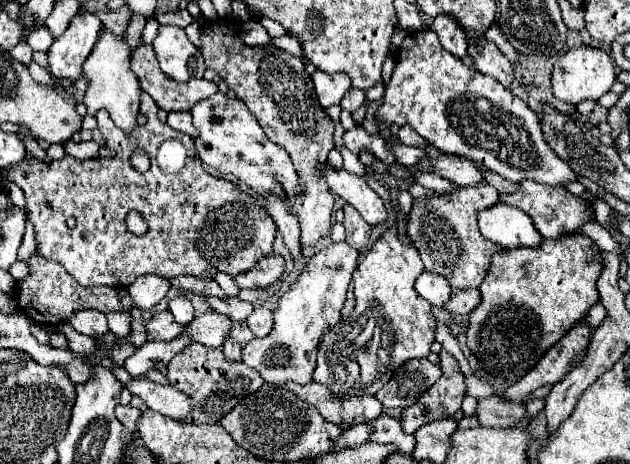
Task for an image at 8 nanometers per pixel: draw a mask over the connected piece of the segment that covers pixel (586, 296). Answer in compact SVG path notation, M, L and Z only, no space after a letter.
M570 233L560 239L544 239L540 247L516 247L504 249L494 253L494 263L490 267L490 275L486 275L484 283L480 285L482 303L474 313L470 313L468 325L468 349L482 359L484 367L502 381L516 381L520 379L542 355L562 339L582 317L586 317L588 309L600 301L596 281L602 273L602 255L596 243L582 235Z

